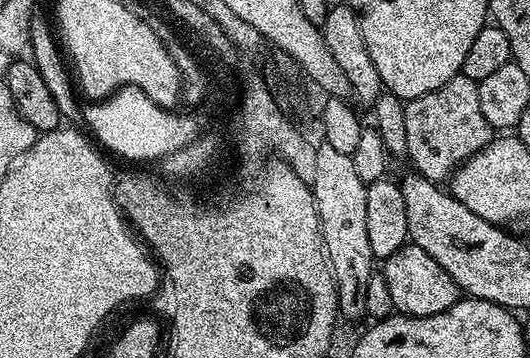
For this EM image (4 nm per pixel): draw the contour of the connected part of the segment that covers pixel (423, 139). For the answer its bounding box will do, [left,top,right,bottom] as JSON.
[405,74,495,183]

